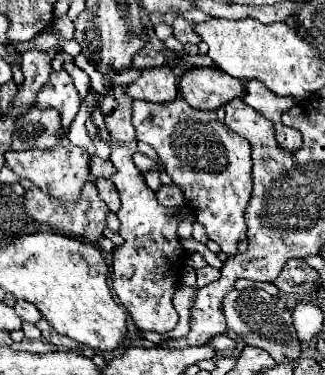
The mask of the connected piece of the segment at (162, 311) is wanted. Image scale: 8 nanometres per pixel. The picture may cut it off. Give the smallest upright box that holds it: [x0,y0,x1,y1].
[90,107,196,333]

